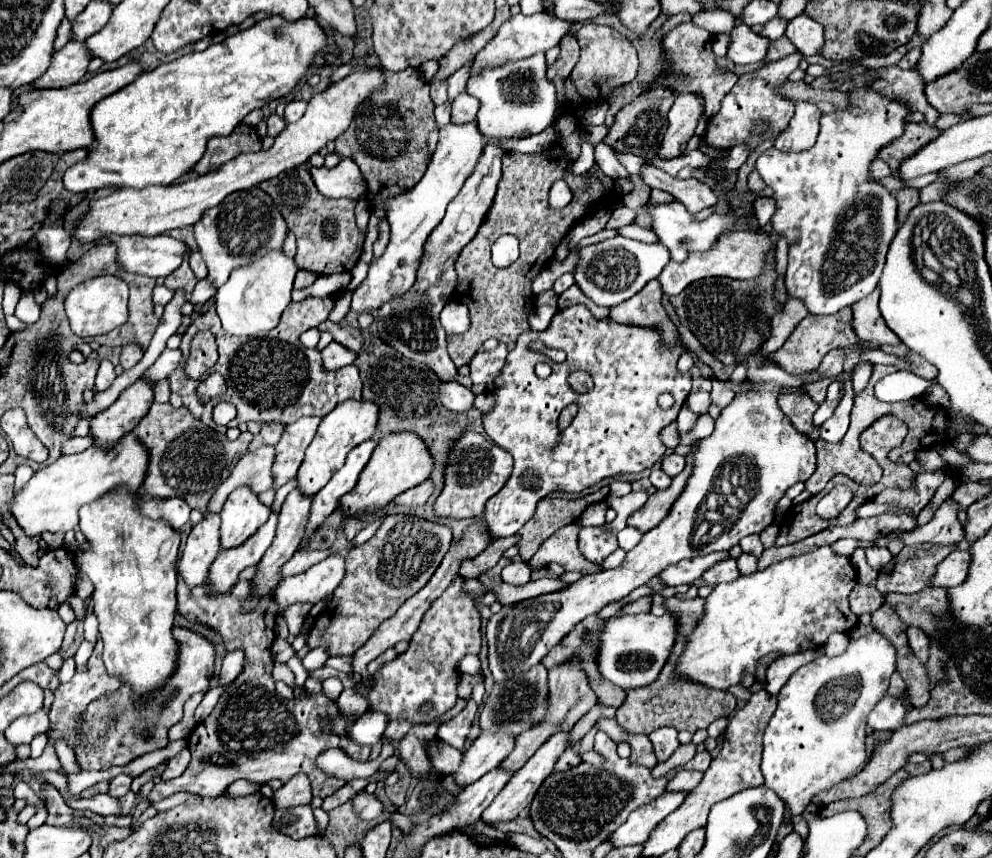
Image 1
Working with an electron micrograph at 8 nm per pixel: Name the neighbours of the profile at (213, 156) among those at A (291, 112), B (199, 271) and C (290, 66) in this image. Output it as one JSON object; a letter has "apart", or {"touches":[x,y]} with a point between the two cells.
{"A":"apart","B":"apart","C":{"touches":[211,138]}}

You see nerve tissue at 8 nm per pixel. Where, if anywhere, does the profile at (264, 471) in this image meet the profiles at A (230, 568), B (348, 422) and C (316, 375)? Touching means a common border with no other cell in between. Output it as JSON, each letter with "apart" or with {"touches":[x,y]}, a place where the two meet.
{"A":"apart","B":"apart","C":"apart"}

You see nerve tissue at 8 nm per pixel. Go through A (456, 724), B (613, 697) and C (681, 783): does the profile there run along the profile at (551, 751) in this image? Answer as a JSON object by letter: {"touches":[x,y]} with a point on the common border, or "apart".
{"A":"apart","B":"apart","C":"apart"}

